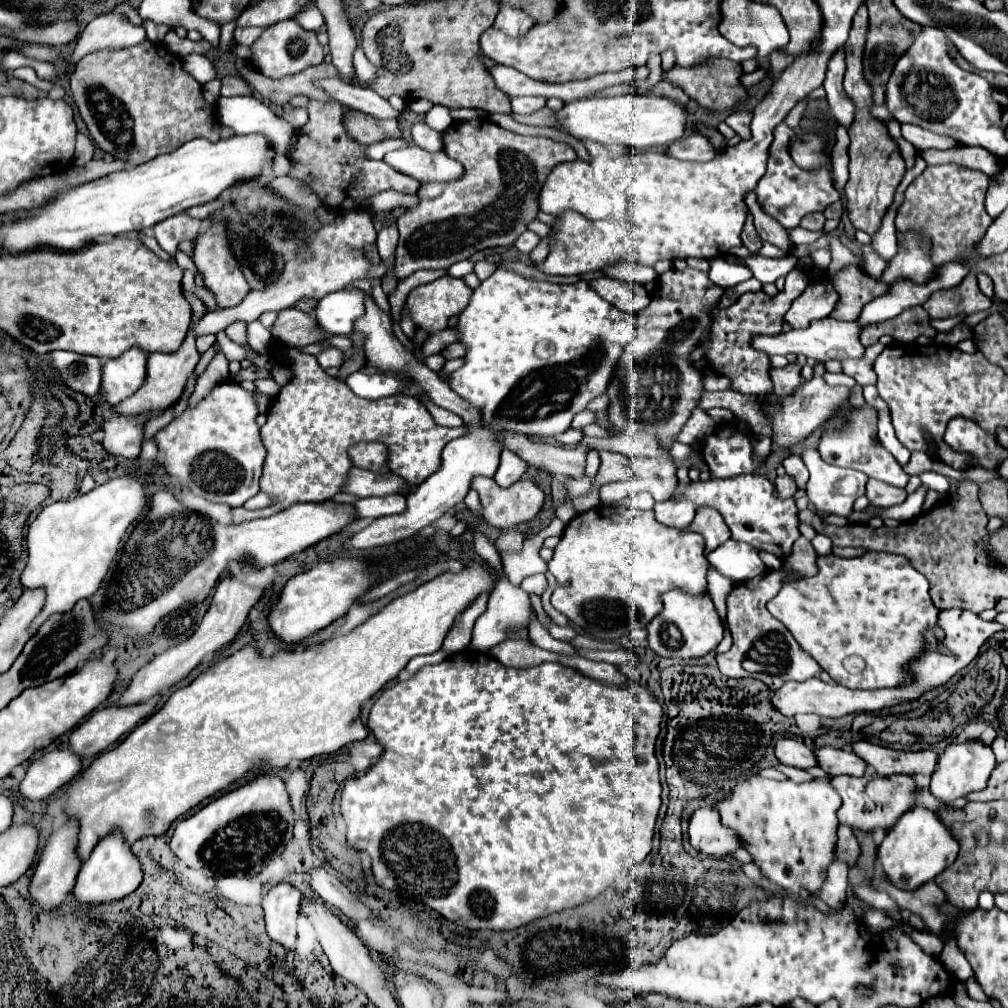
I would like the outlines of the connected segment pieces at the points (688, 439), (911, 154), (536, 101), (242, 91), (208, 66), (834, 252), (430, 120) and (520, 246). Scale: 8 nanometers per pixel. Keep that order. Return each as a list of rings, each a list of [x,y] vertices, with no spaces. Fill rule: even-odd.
[[[696,409],[690,417],[690,421],[684,425],[682,433],[678,435],[680,443],[698,443],[702,441],[706,435],[714,433],[716,429],[716,421],[704,411],[704,409]]]
[[[903,137],[894,138],[894,140],[897,142],[901,150],[901,154],[906,163],[906,169],[911,169],[915,164],[916,149],[911,143],[906,141]]]
[[[514,97],[512,99],[512,111],[514,113],[534,113],[546,105],[544,97]]]
[[[224,77],[221,79],[220,96],[234,97],[250,95],[252,89],[242,77]]]
[[[188,55],[184,57],[184,67],[186,71],[196,77],[202,85],[206,85],[212,79],[218,79],[214,65],[204,57],[204,55]]]
[[[831,238],[830,250],[832,263],[830,263],[828,271],[836,271],[836,269],[840,269],[842,265],[850,265],[850,263],[854,263],[854,265],[862,267],[862,257],[852,255],[852,253],[850,253],[850,251],[840,242],[840,240],[838,240],[838,238]]]
[[[434,105],[425,115],[425,122],[436,131],[442,133],[450,125],[453,119],[450,115],[450,109],[443,105]]]
[[[526,231],[526,233],[522,233],[522,237],[518,237],[518,241],[514,243],[514,247],[518,251],[522,251],[522,253],[530,253],[538,245],[538,241],[540,241],[540,237],[536,233]]]

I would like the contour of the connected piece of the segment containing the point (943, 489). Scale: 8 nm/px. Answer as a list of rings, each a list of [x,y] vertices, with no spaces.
[[[924,473],[924,475],[920,475],[920,479],[922,479],[922,483],[924,485],[928,485],[930,489],[934,489],[934,491],[938,491],[940,495],[948,495],[948,491],[950,491],[950,481],[946,479],[946,477],[942,477],[942,475],[938,475],[938,473]]]

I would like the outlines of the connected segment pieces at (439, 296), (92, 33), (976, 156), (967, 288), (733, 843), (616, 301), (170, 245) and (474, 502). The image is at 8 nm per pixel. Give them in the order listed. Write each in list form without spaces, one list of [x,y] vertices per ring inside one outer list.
[[[442,275],[432,283],[412,289],[406,305],[418,327],[426,329],[428,333],[436,333],[448,327],[448,319],[452,315],[458,315],[466,309],[470,297],[472,289],[462,279]]]
[[[118,13],[100,15],[92,23],[88,23],[86,29],[82,31],[82,35],[78,37],[76,49],[66,67],[66,77],[74,71],[76,63],[88,53],[104,51],[104,49],[132,47],[144,39],[146,39],[144,27],[136,27],[130,21],[124,21],[122,15],[118,15]]]
[[[960,145],[958,149],[926,149],[920,151],[922,157],[926,159],[928,165],[938,165],[938,163],[956,163],[960,167],[968,167],[968,169],[978,169],[982,173],[994,175],[998,173],[998,169],[1002,169],[998,157],[994,157],[990,151],[982,149],[982,147],[966,147]]]
[[[966,275],[964,281],[956,289],[940,289],[934,291],[928,301],[924,303],[924,309],[930,313],[932,319],[946,319],[958,313],[976,313],[984,311],[992,305],[992,301],[980,293],[976,275]]]
[[[702,807],[692,813],[688,825],[690,845],[706,855],[726,855],[744,847],[732,829],[724,827],[720,815],[712,807]]]
[[[598,277],[594,281],[590,281],[590,287],[608,303],[612,303],[614,307],[626,311],[626,313],[638,313],[642,309],[646,309],[646,305],[650,303],[650,295],[646,293],[646,287],[640,285],[630,285],[630,283],[622,283],[622,281],[614,281],[608,277]]]
[[[178,213],[154,225],[154,235],[160,247],[170,255],[174,255],[180,241],[194,241],[198,237],[200,223],[202,223],[200,219],[194,219],[188,213]]]
[[[470,489],[470,491],[468,491],[468,495],[466,495],[464,503],[466,503],[466,507],[468,507],[472,513],[478,513],[478,517],[482,517],[480,499],[478,499],[478,493],[476,493],[476,489]]]

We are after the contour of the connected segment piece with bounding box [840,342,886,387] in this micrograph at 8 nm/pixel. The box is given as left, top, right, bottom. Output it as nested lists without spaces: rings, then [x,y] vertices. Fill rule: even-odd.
[[[878,342],[872,347],[866,349],[866,357],[860,359],[860,361],[854,361],[854,359],[844,359],[840,361],[842,363],[842,371],[850,377],[856,379],[858,385],[864,387],[864,383],[876,383],[876,373],[874,373],[874,359],[884,351],[886,346]]]

